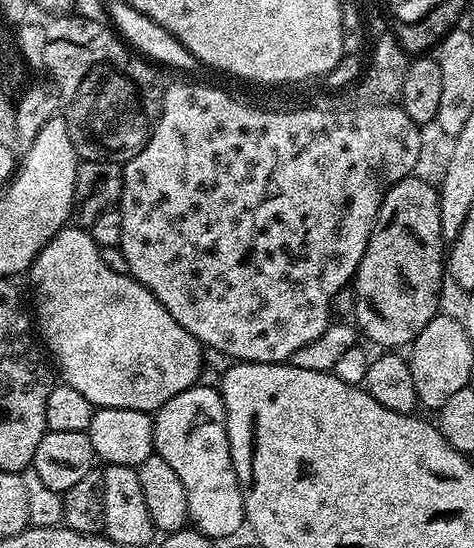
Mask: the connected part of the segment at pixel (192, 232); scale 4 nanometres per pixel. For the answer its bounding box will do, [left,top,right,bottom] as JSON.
[120,83,422,363]

